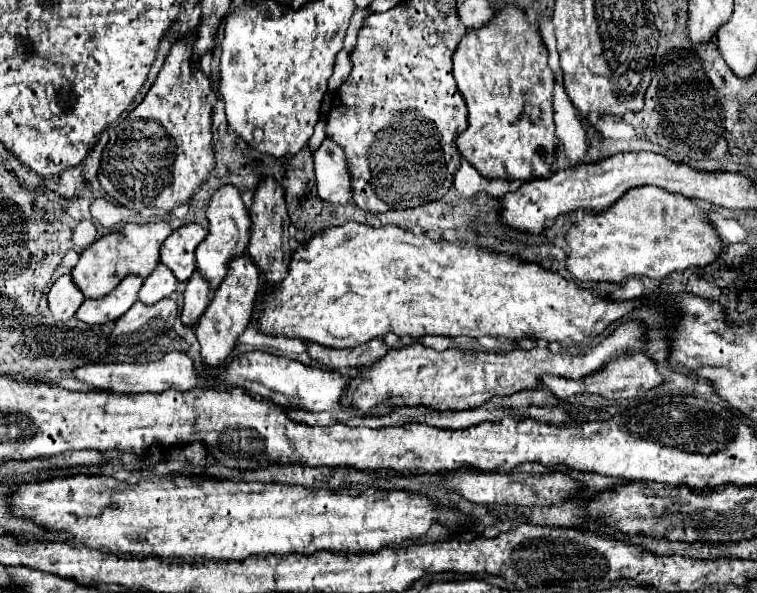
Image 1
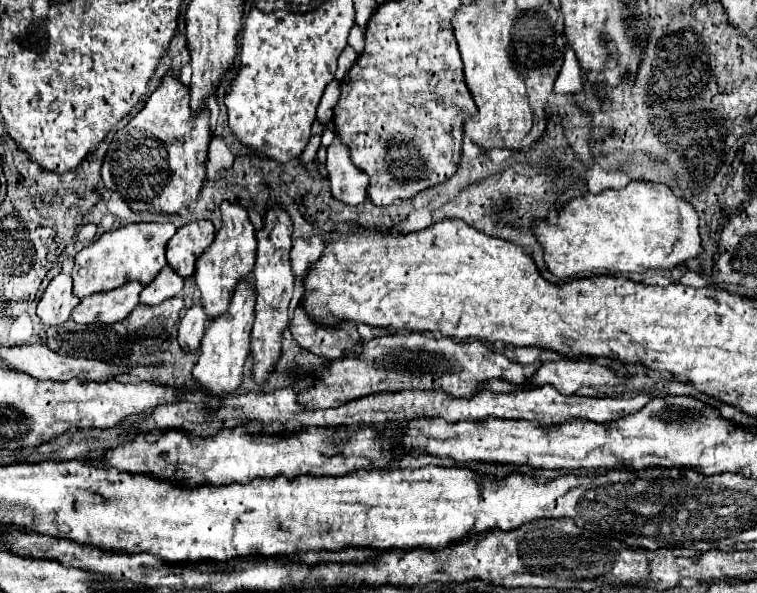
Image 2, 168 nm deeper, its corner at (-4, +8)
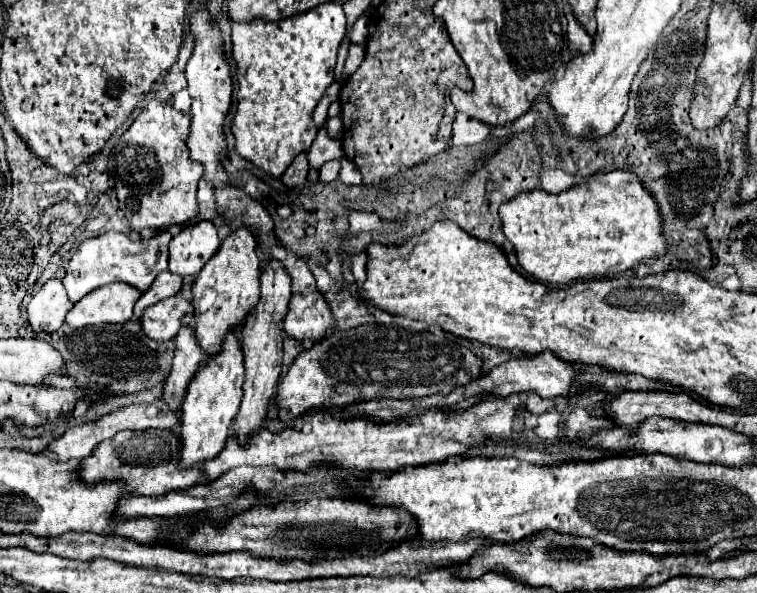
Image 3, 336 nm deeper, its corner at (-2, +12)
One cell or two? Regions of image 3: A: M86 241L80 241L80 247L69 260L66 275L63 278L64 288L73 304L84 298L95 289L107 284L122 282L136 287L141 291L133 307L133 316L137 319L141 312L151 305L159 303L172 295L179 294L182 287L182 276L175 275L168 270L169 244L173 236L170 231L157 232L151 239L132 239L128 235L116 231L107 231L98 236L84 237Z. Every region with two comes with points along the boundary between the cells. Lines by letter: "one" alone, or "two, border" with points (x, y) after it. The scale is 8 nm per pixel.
A: two, border (167, 270), (162, 270), (153, 279), (148, 288), (141, 292)

